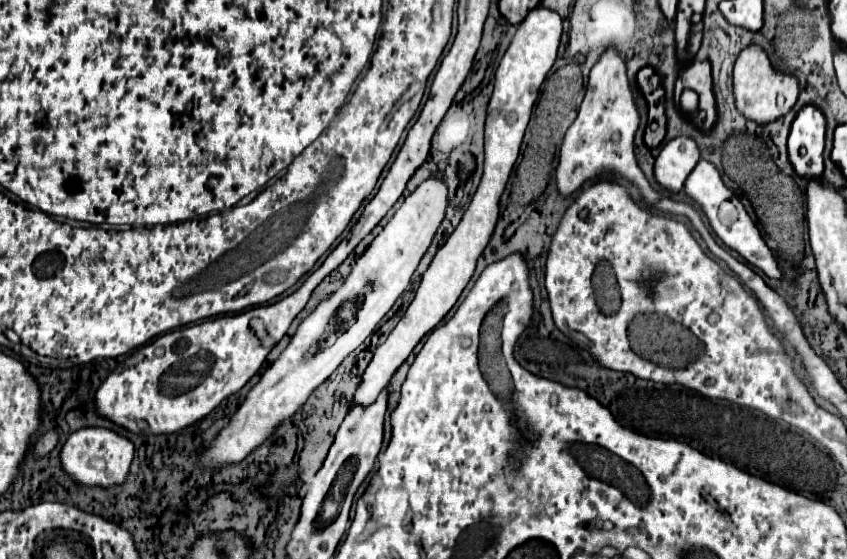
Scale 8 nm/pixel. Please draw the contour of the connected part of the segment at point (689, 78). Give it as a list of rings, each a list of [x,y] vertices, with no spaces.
[[[694,60],[688,68],[680,72],[680,78],[676,82],[676,98],[682,90],[694,90],[700,96],[700,102],[708,102],[708,116],[718,116],[716,98],[714,98],[714,86],[712,86],[712,74],[710,74],[710,62],[698,62]]]

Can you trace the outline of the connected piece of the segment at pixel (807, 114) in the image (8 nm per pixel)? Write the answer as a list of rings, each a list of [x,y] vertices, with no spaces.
[[[816,106],[802,108],[792,122],[792,130],[788,136],[788,158],[794,172],[804,180],[822,178],[824,130],[826,120]]]

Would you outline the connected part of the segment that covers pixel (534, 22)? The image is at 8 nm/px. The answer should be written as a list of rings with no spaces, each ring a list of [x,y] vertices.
[[[536,6],[534,10],[530,10],[528,16],[516,26],[516,34],[494,74],[494,92],[488,102],[488,118],[486,118],[486,130],[484,130],[486,132],[486,160],[484,160],[484,174],[482,174],[480,186],[470,206],[466,208],[460,224],[448,236],[446,244],[436,252],[432,264],[424,272],[420,286],[416,290],[416,296],[412,304],[408,306],[406,314],[400,318],[400,322],[396,324],[392,334],[386,338],[386,342],[376,348],[374,358],[362,376],[362,384],[354,394],[354,404],[368,406],[376,400],[380,390],[388,386],[396,368],[408,358],[408,354],[420,342],[420,338],[428,334],[448,314],[448,310],[456,304],[468,280],[472,278],[476,270],[476,260],[480,258],[480,254],[484,252],[484,248],[488,246],[494,234],[494,228],[500,216],[500,198],[506,190],[508,178],[518,160],[520,144],[522,144],[534,102],[538,98],[540,86],[546,80],[556,60],[560,36],[562,36],[562,18],[554,10],[548,10],[542,6]]]

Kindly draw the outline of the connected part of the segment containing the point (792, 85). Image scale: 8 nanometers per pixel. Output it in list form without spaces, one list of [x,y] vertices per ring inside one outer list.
[[[748,46],[740,52],[734,64],[734,100],[736,110],[742,116],[758,126],[766,126],[792,110],[798,100],[798,80],[794,76],[776,72],[760,46]]]

